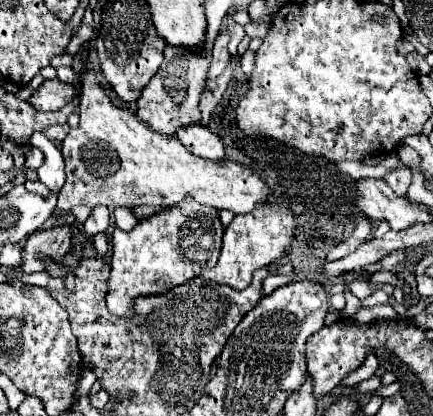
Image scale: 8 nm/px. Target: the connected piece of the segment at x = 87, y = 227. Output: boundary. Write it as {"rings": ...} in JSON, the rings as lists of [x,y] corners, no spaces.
{"rings":[[[93,209],[91,217],[85,221],[83,231],[87,235],[97,235],[109,229],[109,219],[111,219],[111,211],[109,209]]]}

